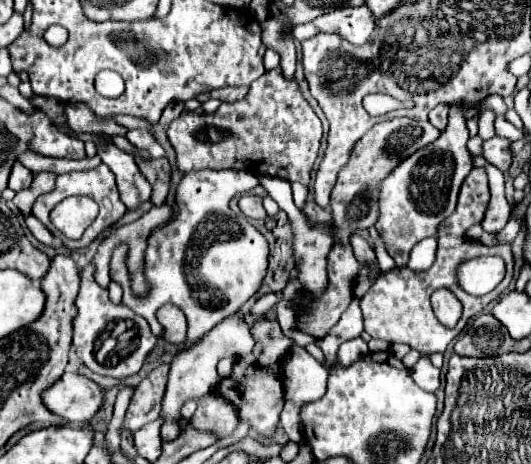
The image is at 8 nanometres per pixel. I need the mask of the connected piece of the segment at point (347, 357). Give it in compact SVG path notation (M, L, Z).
M353 338L353 340L347 340L341 348L339 348L339 362L345 366L345 364L353 364L355 360L359 360L361 356L365 356L369 350L367 350L367 344L363 342L363 338Z

